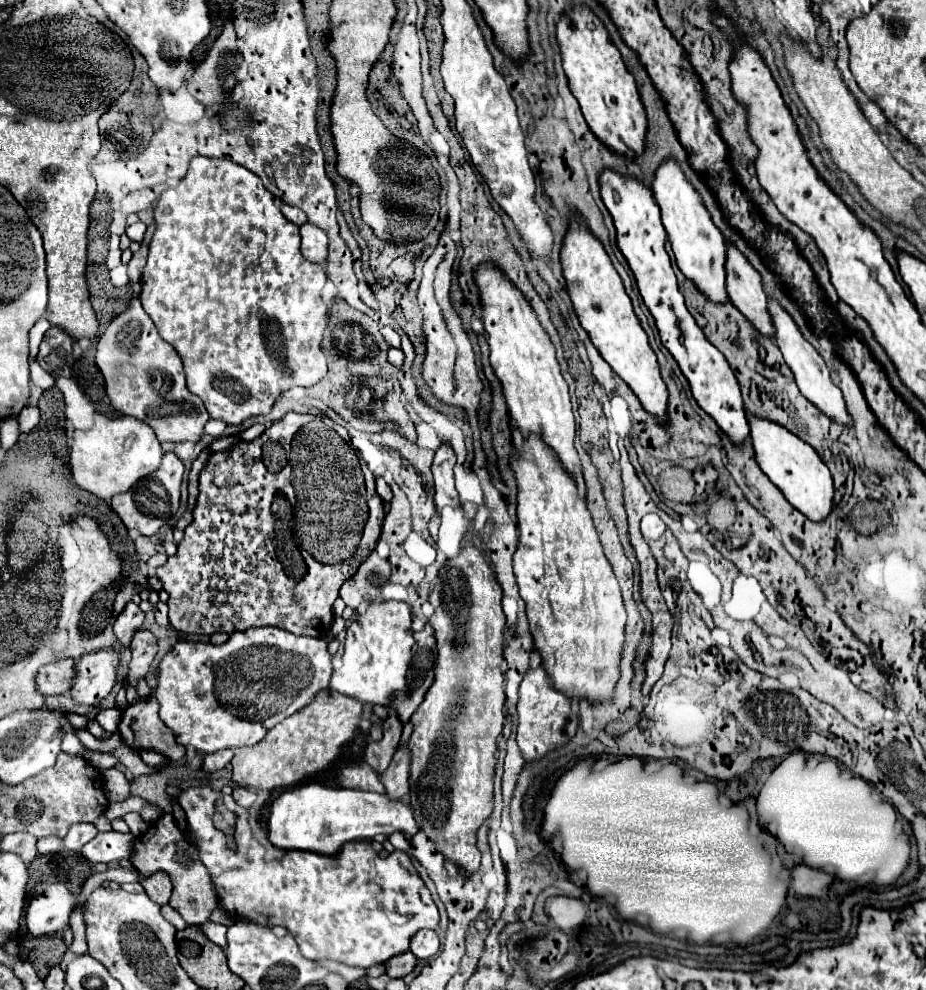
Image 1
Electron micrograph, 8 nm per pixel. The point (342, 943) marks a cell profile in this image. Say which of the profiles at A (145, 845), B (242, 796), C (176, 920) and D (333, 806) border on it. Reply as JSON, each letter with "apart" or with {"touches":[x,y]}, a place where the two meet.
{"A":{"touches":[206,869]},"B":{"touches":[238,803]},"C":"apart","D":{"touches":[334,853]}}

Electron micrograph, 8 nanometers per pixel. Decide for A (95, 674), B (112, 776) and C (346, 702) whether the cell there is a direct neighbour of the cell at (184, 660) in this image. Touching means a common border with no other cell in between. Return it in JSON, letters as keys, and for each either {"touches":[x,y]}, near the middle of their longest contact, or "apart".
{"A":"apart","B":"apart","C":{"touches":[306,705]}}

